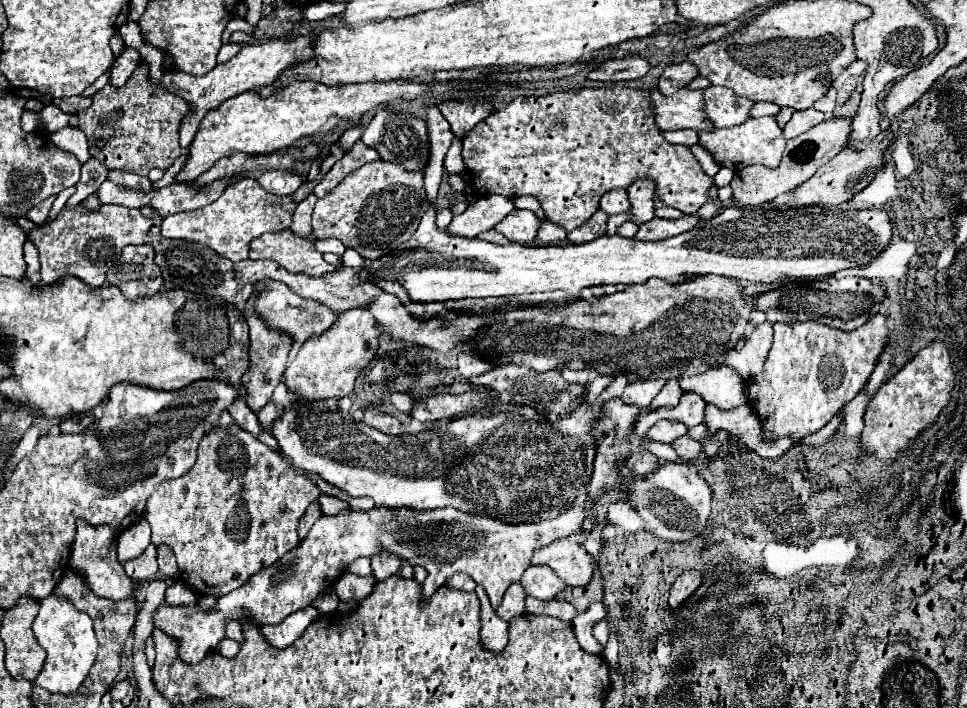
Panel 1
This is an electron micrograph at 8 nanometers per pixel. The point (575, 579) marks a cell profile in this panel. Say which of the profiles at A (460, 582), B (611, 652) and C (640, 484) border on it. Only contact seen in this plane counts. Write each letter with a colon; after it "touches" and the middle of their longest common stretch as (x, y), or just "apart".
A: apart
B: apart
C: apart

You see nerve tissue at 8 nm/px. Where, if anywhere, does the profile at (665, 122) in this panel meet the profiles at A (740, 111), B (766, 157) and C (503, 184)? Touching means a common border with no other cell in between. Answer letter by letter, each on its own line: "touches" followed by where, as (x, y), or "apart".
A: touches (704, 112)
B: touches (705, 129)
C: touches (654, 122)

